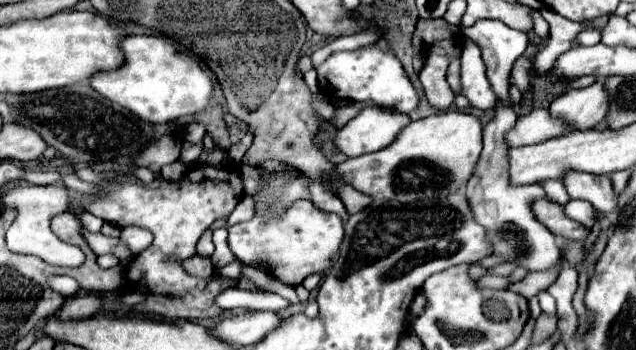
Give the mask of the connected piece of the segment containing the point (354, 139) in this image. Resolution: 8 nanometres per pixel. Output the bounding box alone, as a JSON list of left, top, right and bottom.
[334,107,410,157]

